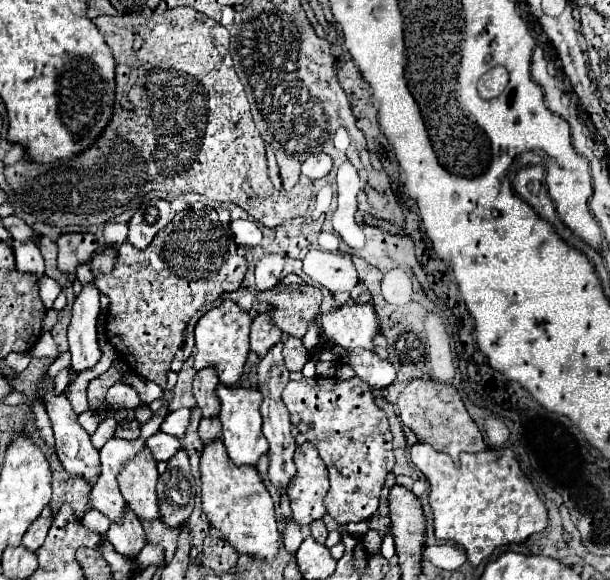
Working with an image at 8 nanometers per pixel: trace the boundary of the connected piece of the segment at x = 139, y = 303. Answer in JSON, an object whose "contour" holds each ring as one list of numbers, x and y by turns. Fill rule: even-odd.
{"contour":[[184,209,176,213,172,225,162,229,156,235,156,241,144,251,132,249,132,245,120,243,118,249,118,263,112,275,96,275,96,285,100,293,108,295,108,319,106,319,106,337,116,347,118,353,124,355,126,363,134,373,144,379,166,387,166,373,170,369,170,361,174,359,178,347,184,341,184,329,190,317,206,303,212,303,226,291,236,291,246,273,246,259,238,257,234,235,226,221,220,221,216,209]]}

